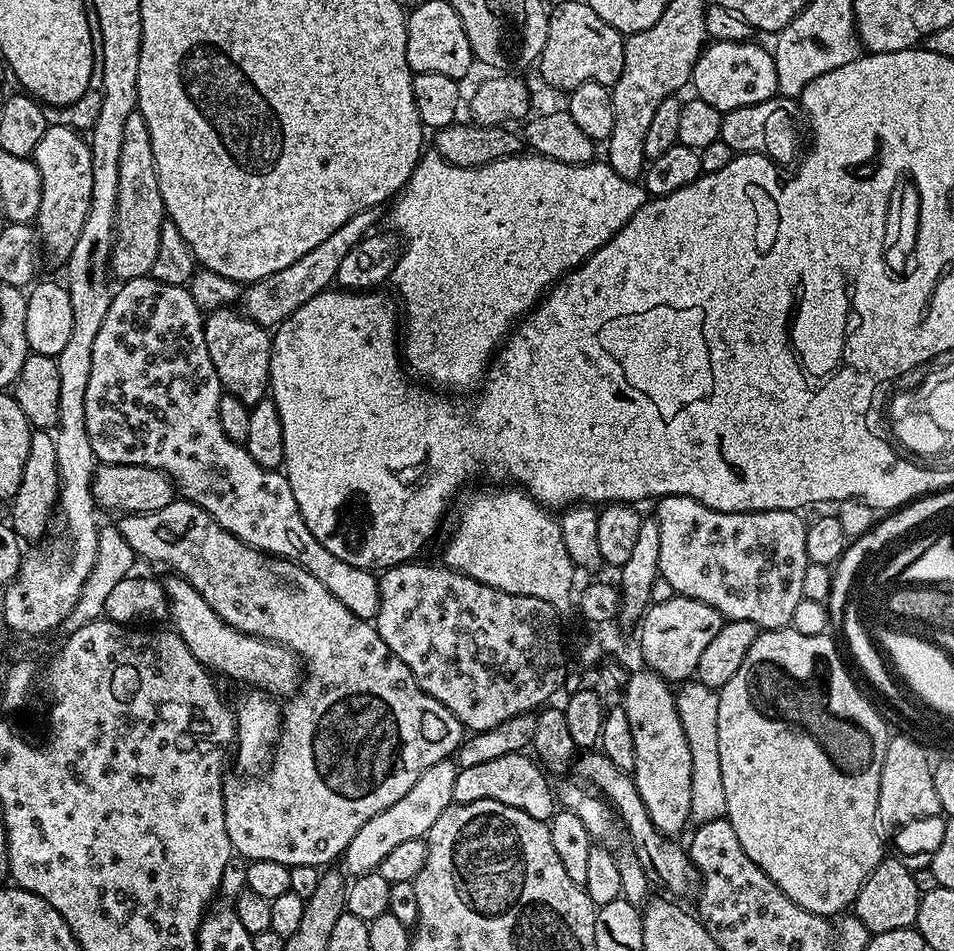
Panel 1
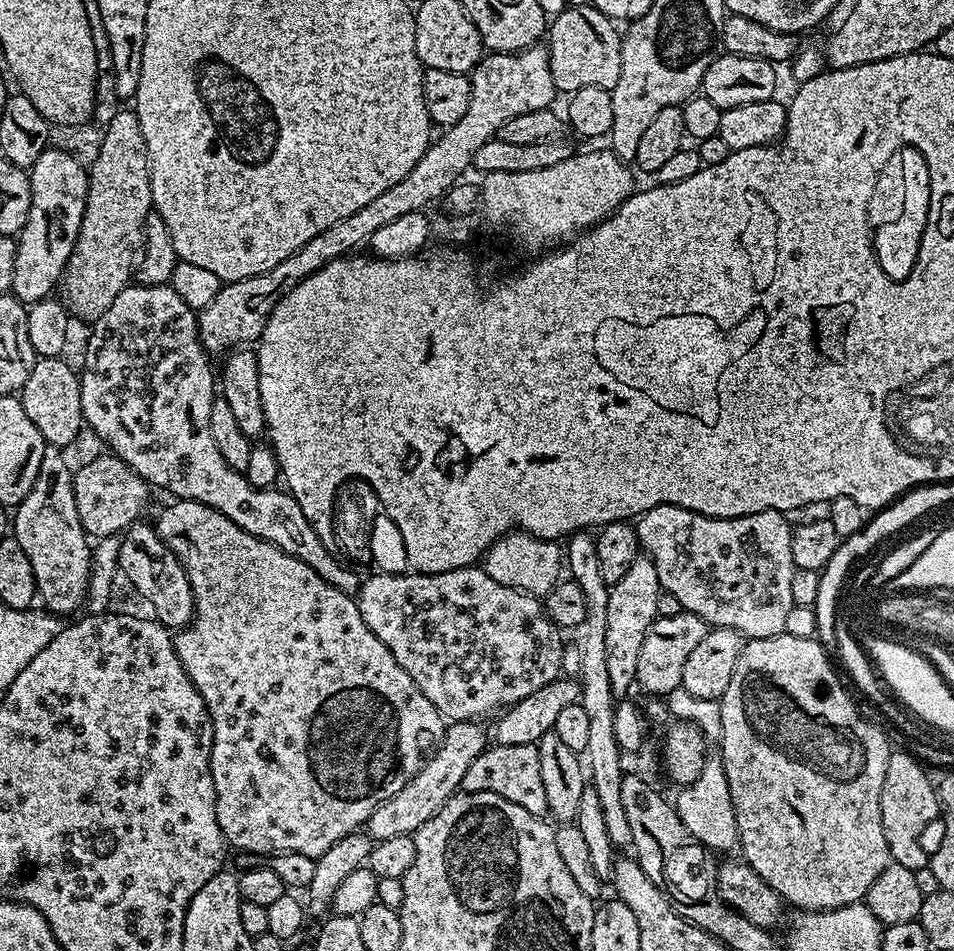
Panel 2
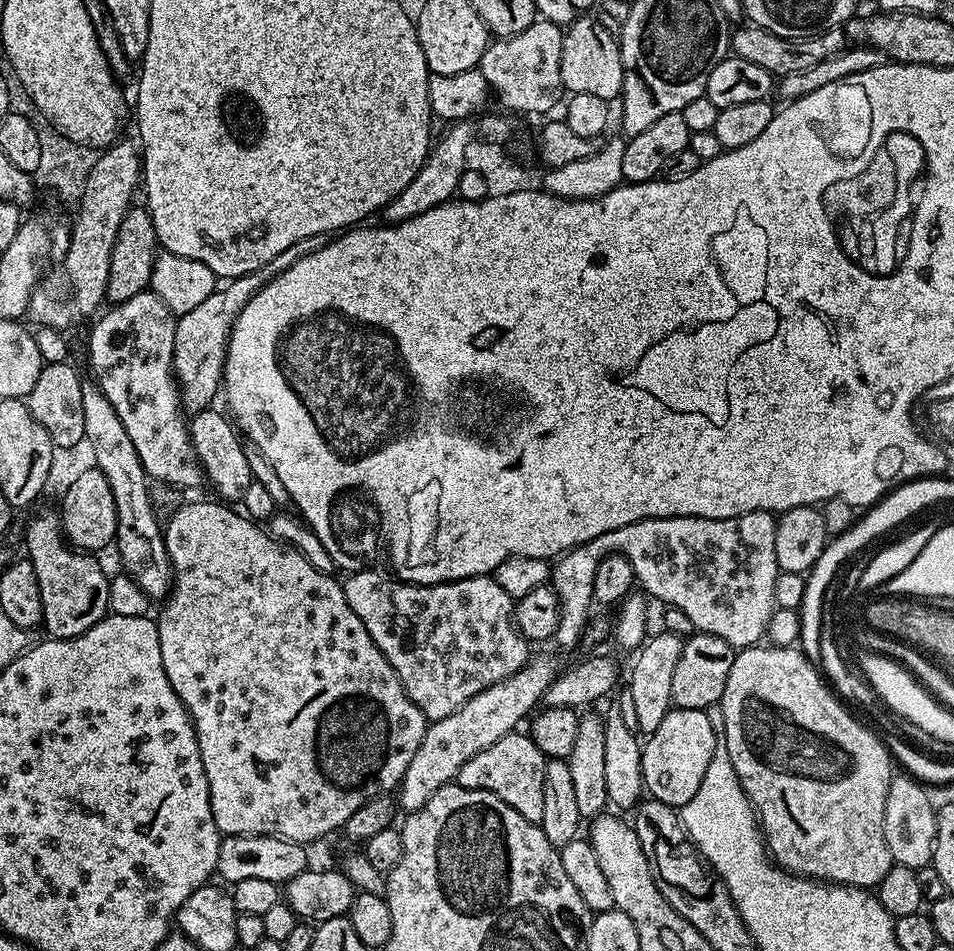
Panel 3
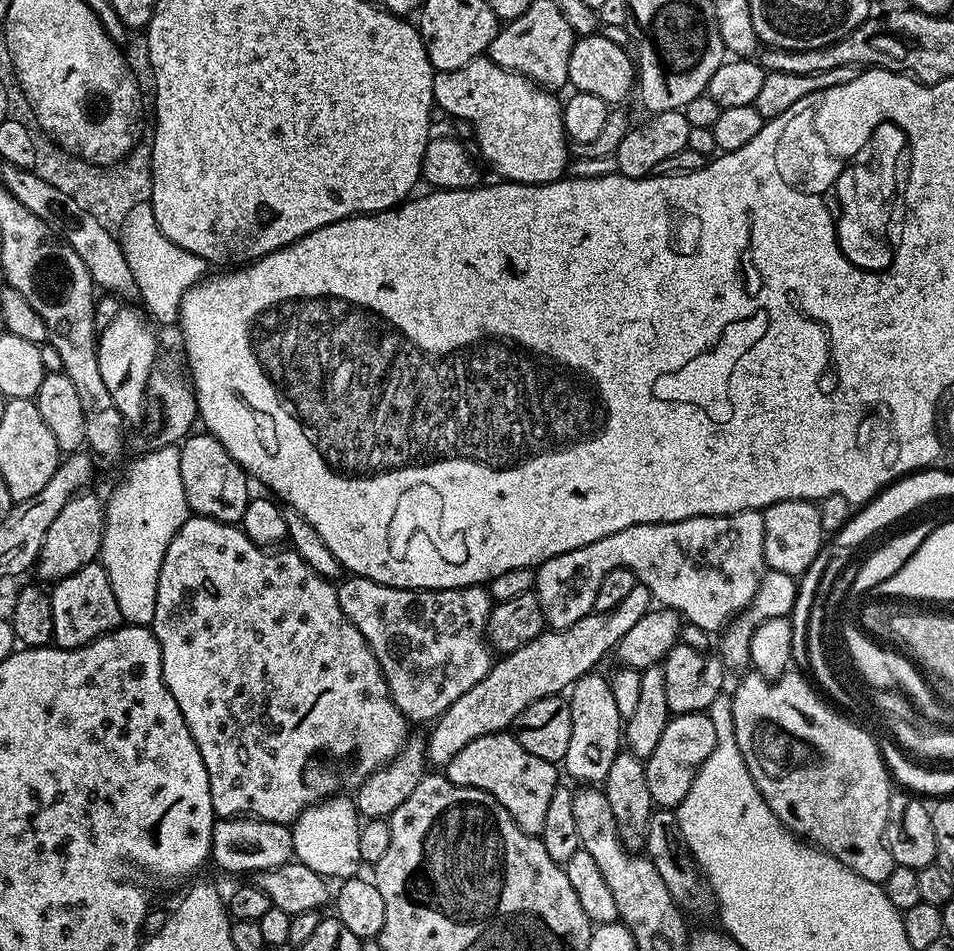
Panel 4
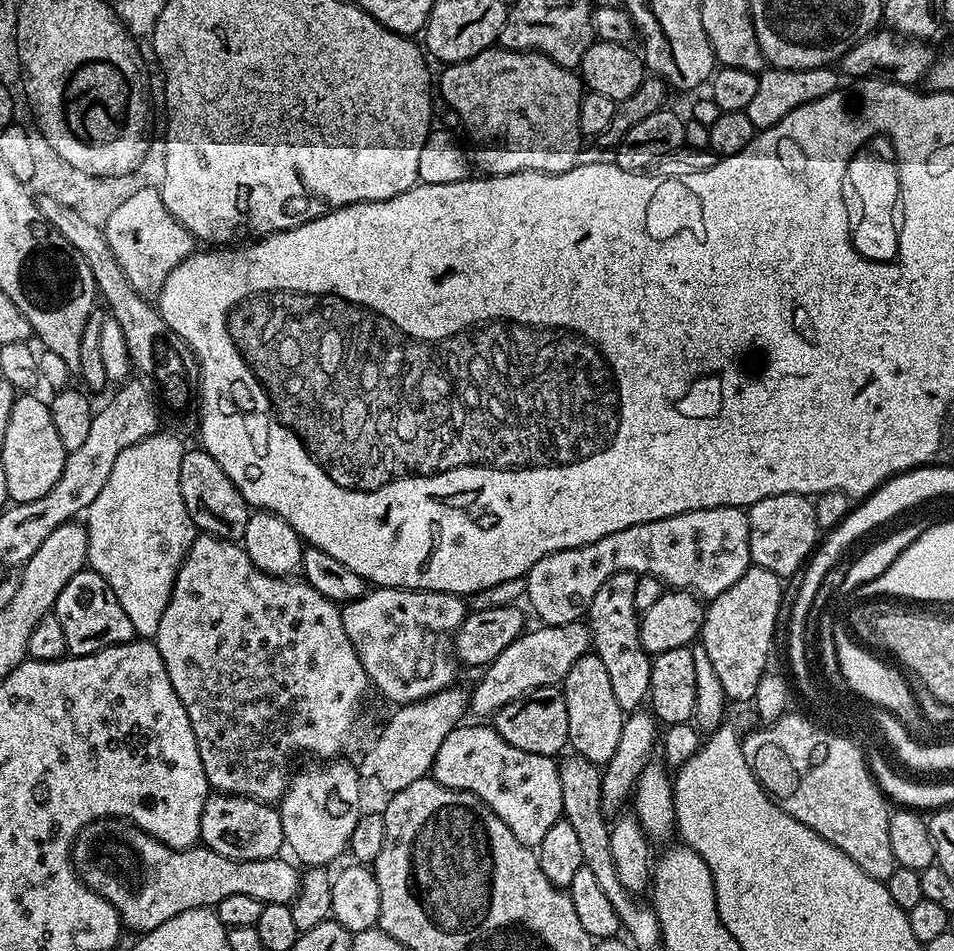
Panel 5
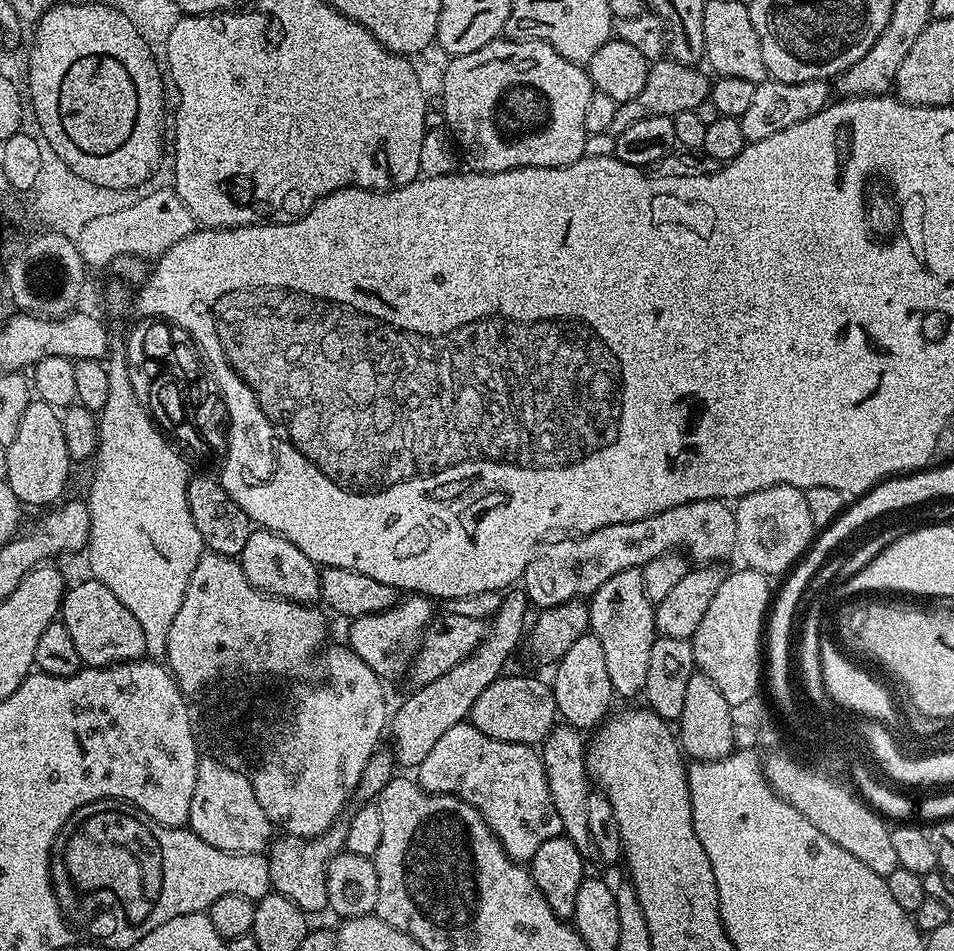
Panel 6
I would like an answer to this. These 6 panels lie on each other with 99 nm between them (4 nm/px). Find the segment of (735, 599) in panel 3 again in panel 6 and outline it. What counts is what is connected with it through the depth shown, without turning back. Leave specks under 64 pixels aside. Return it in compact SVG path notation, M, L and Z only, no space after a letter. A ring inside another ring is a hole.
M699 500L662 510L662 514L638 522L602 526L602 530L586 532L575 538L556 539L541 543L522 577L524 595L540 610L591 597L606 578L614 578L614 574L622 570L641 569L650 558L658 558L667 552L679 550L704 566L724 562L720 560L736 552L736 514L725 501Z

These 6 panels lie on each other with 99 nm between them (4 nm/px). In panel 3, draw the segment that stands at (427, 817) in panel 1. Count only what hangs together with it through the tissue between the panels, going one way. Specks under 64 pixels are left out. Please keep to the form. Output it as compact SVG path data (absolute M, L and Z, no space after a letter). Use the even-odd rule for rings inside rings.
M529 659L517 672L510 674L510 678L474 694L474 698L454 710L454 714L431 721L422 738L422 746L418 746L414 758L410 758L410 766L406 766L406 774L400 779L399 807L405 813L417 812L442 786L455 781L458 770L462 770L462 766L470 762L474 754L486 750L486 746L494 746L498 738L517 731L520 723L524 719L525 723L533 715L557 675L557 669L552 669L550 661Z

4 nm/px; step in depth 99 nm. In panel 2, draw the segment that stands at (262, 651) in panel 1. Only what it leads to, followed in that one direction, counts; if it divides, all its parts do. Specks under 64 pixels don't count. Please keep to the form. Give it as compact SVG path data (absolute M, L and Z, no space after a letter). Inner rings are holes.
M137 522L120 536L118 552L118 572L132 583L132 588L146 600L155 619L169 630L187 627L195 612L192 587L180 559L166 546L166 542L157 534L151 523Z

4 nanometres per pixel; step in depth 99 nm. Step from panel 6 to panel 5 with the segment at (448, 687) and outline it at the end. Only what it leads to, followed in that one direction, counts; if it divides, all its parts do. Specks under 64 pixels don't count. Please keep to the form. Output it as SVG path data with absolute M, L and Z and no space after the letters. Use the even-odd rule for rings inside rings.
M460 687L443 688L438 690L438 694L430 694L430 698L399 705L393 711L396 713L385 722L384 729L377 734L376 741L365 750L364 757L358 760L361 777L365 781L373 780L384 794L406 790L410 782L425 779L431 773L432 763L446 734L457 728L469 711L469 689Z

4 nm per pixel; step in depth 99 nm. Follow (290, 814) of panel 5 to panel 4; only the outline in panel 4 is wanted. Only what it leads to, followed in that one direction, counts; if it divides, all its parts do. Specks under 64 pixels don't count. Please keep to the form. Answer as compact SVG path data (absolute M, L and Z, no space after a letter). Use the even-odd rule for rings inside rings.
M337 794L310 805L291 825L292 851L301 864L310 866L319 876L336 882L351 880L362 868L358 854L358 834L362 817L356 810L356 801L351 795Z

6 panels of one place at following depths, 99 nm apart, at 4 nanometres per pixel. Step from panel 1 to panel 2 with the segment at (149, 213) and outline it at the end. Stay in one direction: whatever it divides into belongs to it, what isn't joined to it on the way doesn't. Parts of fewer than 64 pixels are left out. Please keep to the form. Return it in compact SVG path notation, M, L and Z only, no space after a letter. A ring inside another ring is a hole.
M119 110L105 126L99 145L95 149L96 161L90 164L88 173L88 197L86 210L82 214L80 236L76 239L76 248L68 259L68 268L62 277L62 303L73 317L87 322L95 322L110 310L114 298L129 287L134 276L138 257L144 246L144 223L149 212L153 211L150 170L148 169L148 151L146 138L142 138L142 126L138 126L135 111Z

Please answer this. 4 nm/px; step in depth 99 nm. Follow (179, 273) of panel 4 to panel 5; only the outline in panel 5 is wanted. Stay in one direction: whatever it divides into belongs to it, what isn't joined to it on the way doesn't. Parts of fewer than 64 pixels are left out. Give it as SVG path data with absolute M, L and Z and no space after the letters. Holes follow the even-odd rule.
M157 187L138 190L126 198L102 226L104 236L131 286L147 300L157 299L172 270L190 256L196 239L166 210Z

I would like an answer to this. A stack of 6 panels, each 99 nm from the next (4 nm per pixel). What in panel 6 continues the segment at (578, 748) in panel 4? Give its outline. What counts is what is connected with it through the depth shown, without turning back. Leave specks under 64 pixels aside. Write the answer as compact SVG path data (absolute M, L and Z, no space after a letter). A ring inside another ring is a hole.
M585 634L555 661L556 673L550 679L557 713L563 723L581 730L595 730L608 719L613 711L614 693L610 686L610 673L606 671L606 653L602 651L602 642L591 634Z

